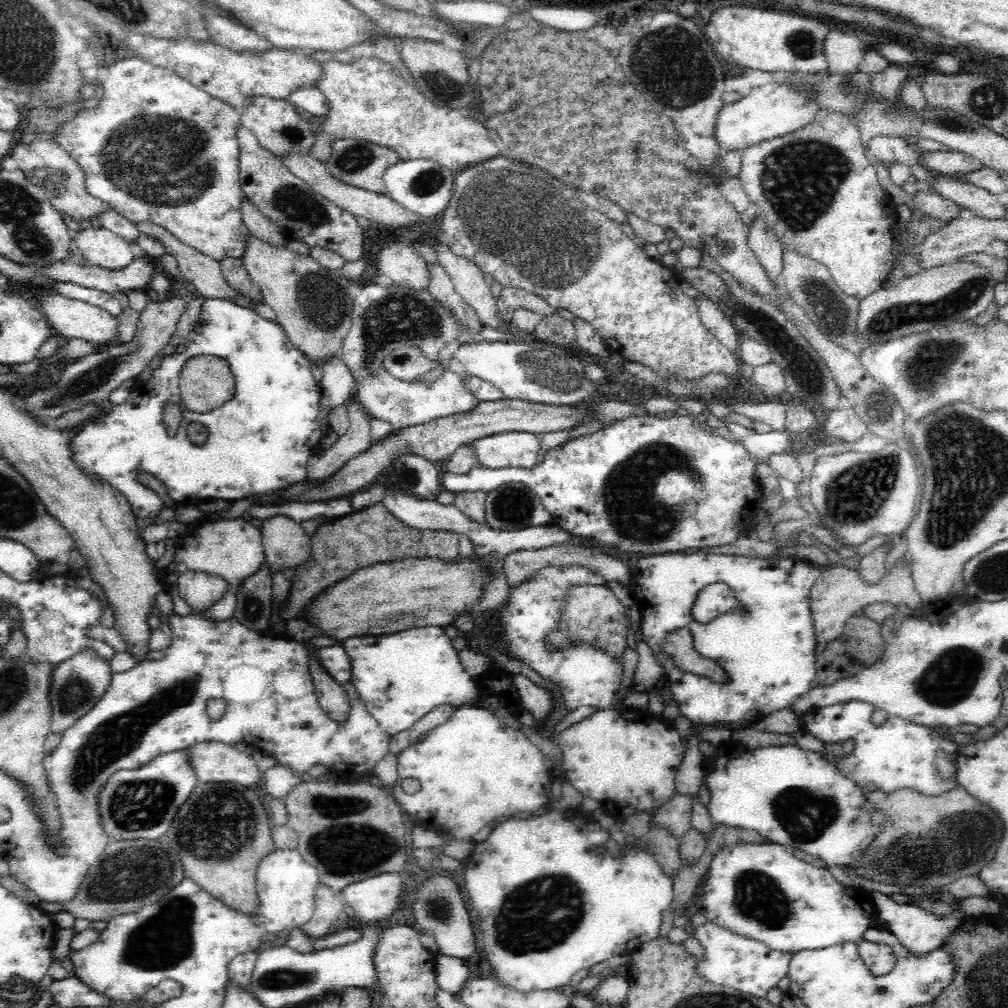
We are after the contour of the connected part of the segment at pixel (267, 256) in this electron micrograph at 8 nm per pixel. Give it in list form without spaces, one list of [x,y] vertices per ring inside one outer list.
[[[248,233],[246,252],[242,256],[244,268],[262,291],[265,310],[276,313],[276,321],[283,327],[293,347],[310,362],[321,366],[336,354],[341,354],[344,336],[351,328],[352,280],[346,280],[342,269],[324,268],[310,254],[304,256],[286,247],[276,248]]]

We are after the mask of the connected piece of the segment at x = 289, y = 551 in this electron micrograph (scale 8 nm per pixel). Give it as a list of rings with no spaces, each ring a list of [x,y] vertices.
[[[275,515],[264,520],[261,526],[265,560],[270,573],[303,566],[310,560],[313,549],[311,537],[305,534],[301,523],[288,518],[286,515]]]

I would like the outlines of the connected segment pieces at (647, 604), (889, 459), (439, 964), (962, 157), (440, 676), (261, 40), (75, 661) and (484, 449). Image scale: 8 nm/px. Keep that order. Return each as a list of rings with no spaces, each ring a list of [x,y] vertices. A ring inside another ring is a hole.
[[[676,552],[646,555],[639,560],[636,568],[631,572],[628,587],[635,604],[642,612],[642,638],[653,652],[656,662],[659,662],[662,667],[663,674],[668,677],[672,700],[676,700],[682,716],[688,718],[694,725],[721,722],[751,726],[768,714],[792,707],[800,696],[819,686],[815,665],[815,652],[819,646],[815,642],[815,632],[813,632],[811,612],[809,612],[809,592],[816,584],[821,571],[818,566],[808,566],[808,562],[796,557],[777,560],[772,556],[768,557],[768,560],[760,560],[760,558],[748,558],[748,556],[703,552],[685,555]],[[717,582],[726,583],[729,586],[740,610],[722,614],[708,624],[698,624],[696,618],[692,616],[692,606],[695,604],[696,596],[699,596],[702,588]],[[676,629],[690,631],[694,638],[692,644],[696,652],[705,659],[710,658],[718,666],[722,666],[728,682],[717,683],[707,676],[678,670],[671,658],[661,651],[663,638]]]
[[[889,442],[882,447],[882,450],[872,454],[850,450],[836,456],[820,456],[814,462],[812,476],[809,479],[811,510],[818,518],[818,523],[830,530],[832,535],[842,541],[845,546],[858,547],[877,535],[900,538],[912,522],[914,510],[918,510],[918,502],[914,500],[918,498],[918,492],[920,492],[920,484],[914,476],[916,462],[906,450],[896,450],[896,456],[898,456],[898,474],[900,474],[900,480],[896,480],[896,484],[904,480],[902,484],[904,488],[894,488],[894,446]]]
[[[439,953],[436,954],[434,960],[436,961],[436,981],[438,981],[439,988],[458,997],[470,976],[468,961]]]
[[[958,151],[921,153],[920,163],[934,175],[968,173],[983,167],[980,160]]]
[[[444,627],[406,628],[386,636],[352,637],[341,644],[350,657],[351,682],[368,712],[388,734],[398,734],[436,705],[464,706],[475,699],[475,685],[463,669]]]
[[[213,16],[208,20],[212,42],[234,52],[268,52],[273,46],[266,37],[240,25],[235,20]]]
[[[86,648],[83,652],[78,652],[78,655],[58,663],[52,671],[50,690],[48,690],[52,709],[50,728],[52,733],[63,733],[100,700],[112,680],[113,672],[109,661],[96,655],[91,648]]]
[[[508,432],[474,440],[471,450],[480,468],[534,468],[538,465],[541,440],[528,432]]]

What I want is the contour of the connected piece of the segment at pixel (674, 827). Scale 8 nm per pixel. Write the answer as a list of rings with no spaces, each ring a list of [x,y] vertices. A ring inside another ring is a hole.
[[[676,793],[666,804],[654,811],[651,828],[666,827],[679,840],[692,828],[690,825],[692,804],[694,804],[692,795]]]

